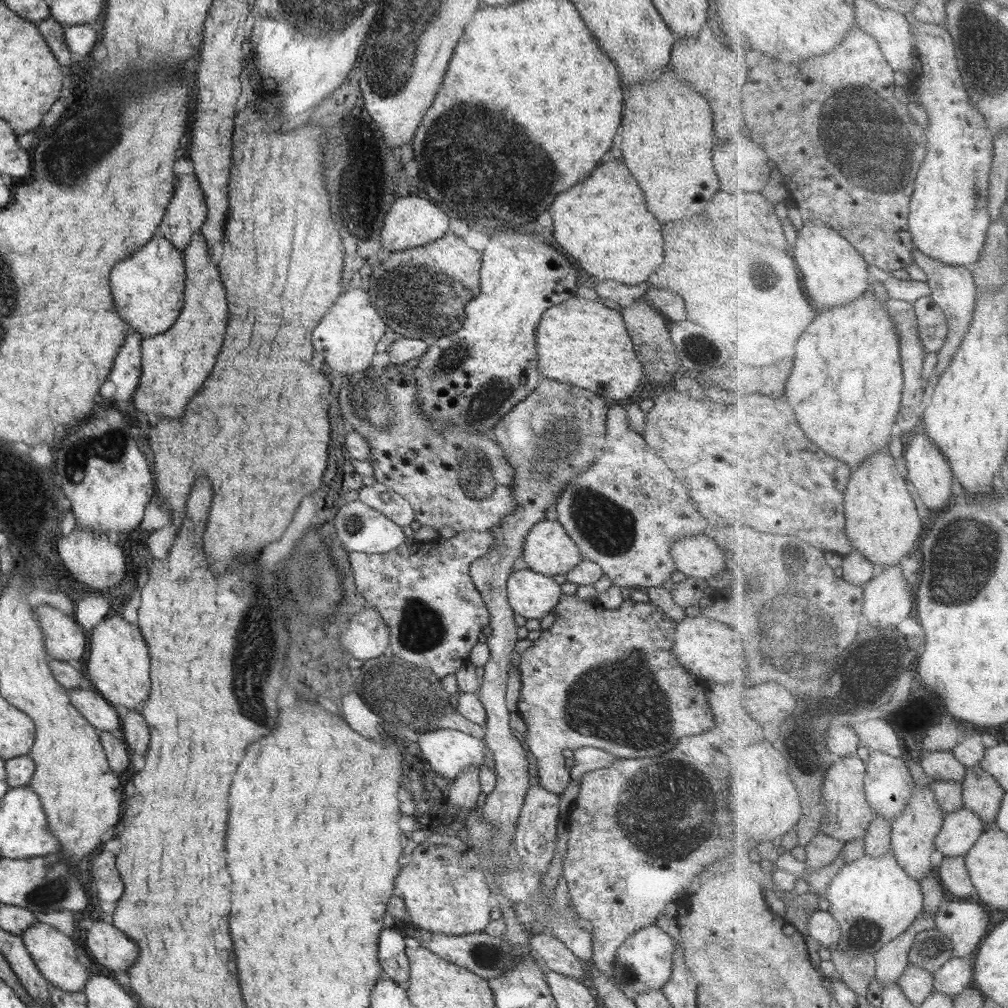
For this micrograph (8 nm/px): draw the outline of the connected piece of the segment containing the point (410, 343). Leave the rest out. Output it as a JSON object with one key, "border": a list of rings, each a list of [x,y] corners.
{"border":[[[401,337],[392,343],[386,354],[376,354],[371,366],[401,365],[408,360],[420,358],[429,347],[429,342],[416,338]]]}

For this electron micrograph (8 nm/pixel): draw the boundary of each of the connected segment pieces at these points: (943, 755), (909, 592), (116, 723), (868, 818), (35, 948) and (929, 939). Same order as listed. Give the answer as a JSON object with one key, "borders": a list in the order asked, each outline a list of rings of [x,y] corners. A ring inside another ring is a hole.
{"borders":[[[[925,751],[921,766],[931,781],[947,780],[964,783],[969,771],[969,766],[963,764],[952,751]]],[[[901,565],[881,570],[865,587],[867,624],[872,622],[878,628],[888,628],[914,614],[918,586],[912,587],[906,582]]],[[[84,688],[69,691],[70,703],[98,730],[112,733],[121,728],[121,717],[100,694]]],[[[860,756],[842,757],[841,760],[826,774],[824,799],[828,807],[827,818],[823,823],[823,833],[846,842],[866,838],[871,825],[877,820],[876,811],[866,791],[869,765]]],[[[40,920],[36,924],[30,924],[30,928],[26,928],[21,937],[38,970],[52,986],[66,992],[83,992],[90,974],[88,974],[87,967],[77,960],[76,948],[79,945],[74,939]]],[[[936,928],[921,932],[917,936],[910,962],[935,974],[954,958],[954,943],[944,931]]]]}

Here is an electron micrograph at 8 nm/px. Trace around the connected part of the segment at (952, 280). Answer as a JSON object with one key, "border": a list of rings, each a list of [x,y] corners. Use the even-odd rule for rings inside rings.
{"border":[[[918,247],[914,248],[914,258],[916,258],[916,265],[918,265],[927,276],[927,281],[929,281],[934,290],[934,298],[938,301],[938,304],[942,305],[942,308],[945,309],[949,317],[949,340],[946,342],[945,347],[939,352],[938,362],[936,363],[936,375],[938,380],[940,380],[942,375],[948,371],[948,367],[952,366],[954,355],[956,355],[960,347],[962,347],[966,339],[965,335],[968,334],[972,323],[974,323],[974,315],[976,315],[976,309],[979,303],[978,283],[976,282],[974,268],[947,264],[942,260],[933,258],[932,255],[922,252]]]}

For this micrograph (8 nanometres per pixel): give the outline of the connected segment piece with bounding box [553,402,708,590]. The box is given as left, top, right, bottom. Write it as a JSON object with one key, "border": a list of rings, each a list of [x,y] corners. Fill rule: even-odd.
{"border":[[[610,403],[606,417],[606,448],[602,449],[590,468],[566,484],[566,490],[558,497],[553,509],[558,513],[558,522],[578,545],[583,558],[598,564],[614,586],[644,590],[661,587],[672,578],[672,572],[676,570],[674,557],[670,555],[674,540],[704,534],[708,522],[690,500],[690,492],[686,492],[664,460],[658,458],[652,447],[644,442],[644,435],[631,428],[626,415],[622,404]]]}

